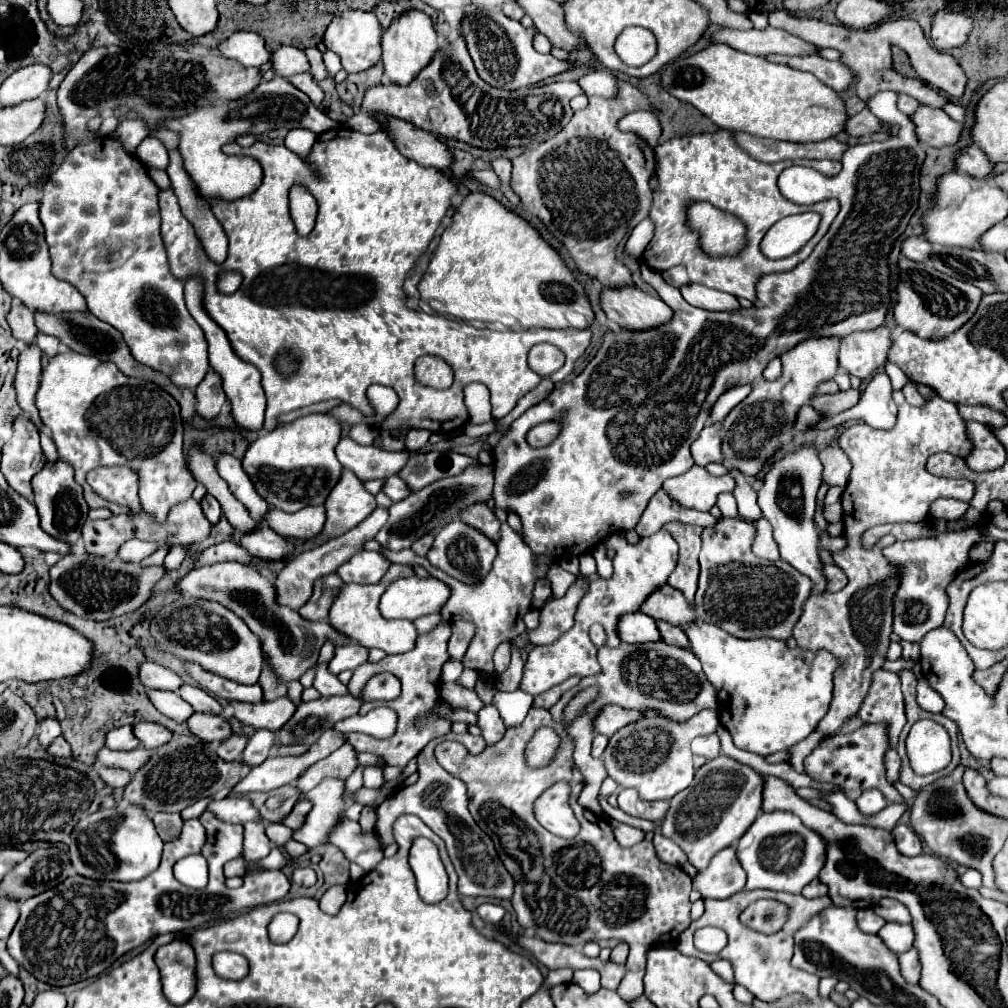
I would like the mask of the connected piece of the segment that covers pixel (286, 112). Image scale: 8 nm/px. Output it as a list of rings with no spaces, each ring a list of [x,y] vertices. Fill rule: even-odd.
[[[276,75],[272,81],[262,81],[252,93],[242,99],[230,101],[222,107],[204,107],[190,115],[166,118],[157,123],[180,133],[180,151],[184,157],[184,168],[198,185],[198,191],[204,199],[240,199],[250,195],[262,185],[263,170],[258,161],[248,156],[228,156],[222,153],[222,145],[232,143],[238,135],[244,133],[264,133],[268,129],[296,129],[304,127],[316,135],[332,129],[332,119],[312,105],[312,101],[296,89],[286,77]]]

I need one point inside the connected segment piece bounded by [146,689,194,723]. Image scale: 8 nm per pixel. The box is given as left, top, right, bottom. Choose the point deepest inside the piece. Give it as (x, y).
(170, 704)

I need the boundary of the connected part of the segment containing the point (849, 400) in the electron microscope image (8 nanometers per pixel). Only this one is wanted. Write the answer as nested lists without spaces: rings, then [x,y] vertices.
[[[848,389],[848,391],[838,391],[832,395],[814,395],[810,399],[810,405],[822,415],[822,417],[832,417],[838,415],[850,407],[854,407],[860,399],[860,391]]]

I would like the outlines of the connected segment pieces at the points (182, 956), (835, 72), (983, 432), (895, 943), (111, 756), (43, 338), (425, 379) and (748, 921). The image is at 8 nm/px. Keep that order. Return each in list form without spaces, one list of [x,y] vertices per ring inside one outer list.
[[[174,939],[168,945],[162,945],[156,951],[156,965],[162,975],[164,995],[172,1005],[184,1005],[192,999],[196,979],[194,979],[194,965],[196,955],[188,941]]]
[[[768,55],[766,57],[770,63],[780,63],[780,65],[788,65],[800,71],[808,71],[814,77],[818,77],[824,85],[828,85],[834,91],[844,91],[852,85],[854,75],[852,71],[842,65],[840,61],[828,61],[822,59],[820,55]]]
[[[966,421],[966,433],[972,441],[972,451],[964,458],[966,465],[976,472],[992,471],[1002,467],[1002,459],[1006,459],[1006,451],[1000,441],[992,435],[992,431],[976,421]]]
[[[886,923],[886,925],[878,931],[878,935],[880,935],[880,939],[884,941],[884,945],[886,945],[890,951],[894,951],[896,955],[908,951],[908,949],[912,947],[914,939],[916,939],[914,927],[912,927],[911,923]]]
[[[102,747],[96,753],[96,763],[94,767],[120,767],[126,769],[130,773],[136,773],[136,769],[140,769],[140,765],[144,765],[144,761],[148,761],[148,749],[132,749],[132,751],[110,751],[106,747]]]
[[[40,333],[38,337],[36,337],[36,345],[42,349],[42,353],[46,353],[48,357],[54,357],[54,355],[58,355],[60,353],[60,341],[56,339],[56,337],[52,337],[52,335],[46,335],[46,333]]]
[[[420,357],[416,361],[416,381],[432,389],[448,389],[452,385],[452,369],[438,357]]]
[[[766,899],[748,905],[742,913],[744,925],[764,933],[776,933],[784,925],[784,917],[786,917],[786,905]]]

